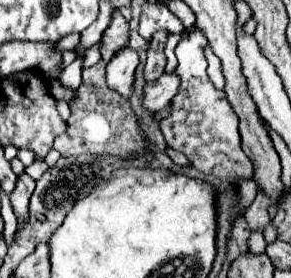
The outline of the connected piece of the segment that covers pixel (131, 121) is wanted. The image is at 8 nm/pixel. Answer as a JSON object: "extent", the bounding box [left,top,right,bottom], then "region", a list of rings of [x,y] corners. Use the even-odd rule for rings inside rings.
{"extent":[53,61,145,157],"region":[[[103,61],[95,63],[89,69],[83,69],[83,83],[75,91],[75,97],[71,99],[69,107],[71,115],[67,121],[67,125],[69,125],[67,133],[59,135],[53,145],[53,148],[57,149],[63,157],[71,157],[71,155],[79,155],[79,153],[91,153],[92,155],[109,153],[109,155],[119,155],[119,157],[143,155],[145,139],[139,133],[137,117],[133,115],[129,101],[123,95],[119,95],[107,87]],[[79,133],[83,135],[81,139],[85,139],[85,143],[79,143],[79,137],[75,137]]]}

